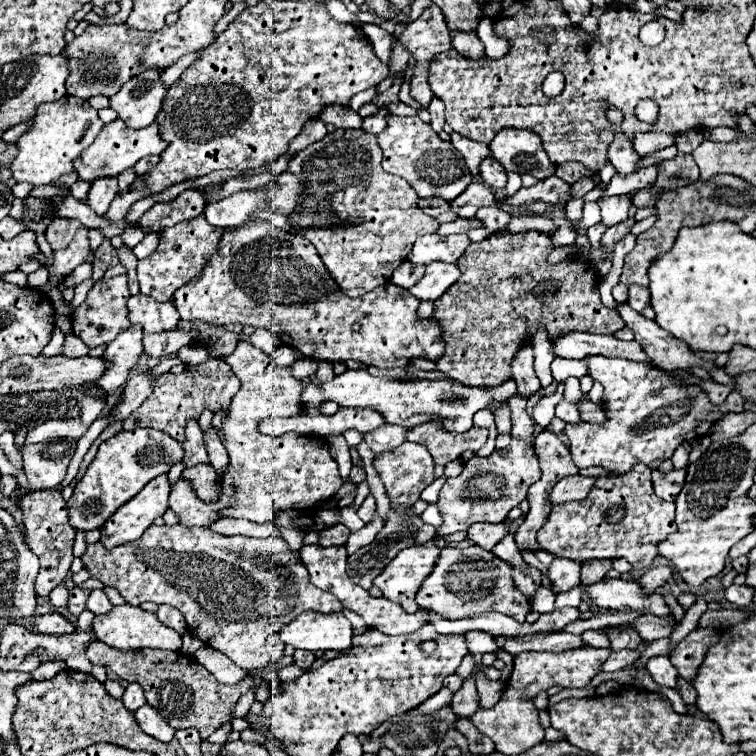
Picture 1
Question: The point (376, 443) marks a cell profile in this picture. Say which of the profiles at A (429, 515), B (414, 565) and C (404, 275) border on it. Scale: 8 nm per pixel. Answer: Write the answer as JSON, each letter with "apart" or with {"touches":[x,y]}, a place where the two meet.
{"A":"apart","B":"apart","C":"apart"}

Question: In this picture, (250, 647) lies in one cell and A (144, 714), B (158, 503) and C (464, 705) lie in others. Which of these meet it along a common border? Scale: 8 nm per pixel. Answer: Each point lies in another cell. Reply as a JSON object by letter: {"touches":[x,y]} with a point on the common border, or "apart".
{"A":"apart","B":{"touches":[124,543]},"C":"apart"}

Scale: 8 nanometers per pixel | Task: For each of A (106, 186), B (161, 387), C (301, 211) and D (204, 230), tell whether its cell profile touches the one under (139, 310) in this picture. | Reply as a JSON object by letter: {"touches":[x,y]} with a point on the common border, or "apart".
{"A":"apart","B":"apart","C":"apart","D":{"touches":[154,298]}}

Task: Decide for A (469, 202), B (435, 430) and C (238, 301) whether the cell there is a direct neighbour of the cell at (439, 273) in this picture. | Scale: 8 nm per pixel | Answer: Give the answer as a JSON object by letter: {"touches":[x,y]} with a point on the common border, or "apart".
{"A":"apart","B":"apart","C":{"touches":[413,295]}}

